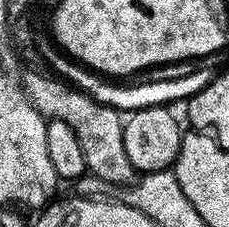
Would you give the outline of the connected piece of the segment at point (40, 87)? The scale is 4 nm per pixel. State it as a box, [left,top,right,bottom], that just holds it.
[22,72,137,186]

